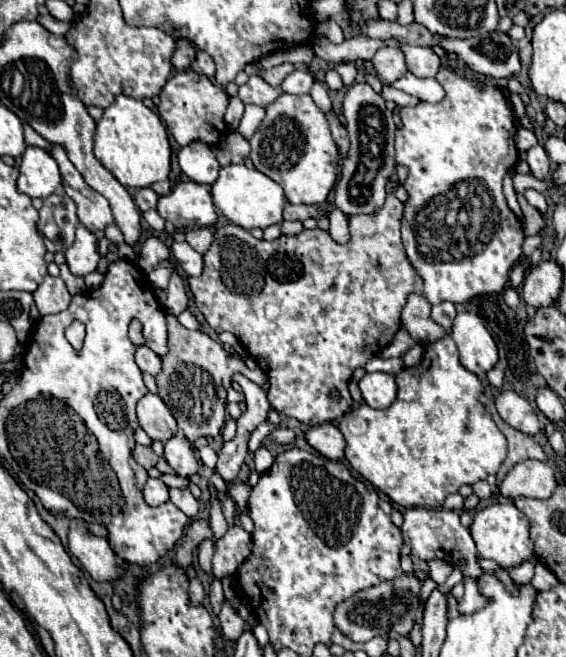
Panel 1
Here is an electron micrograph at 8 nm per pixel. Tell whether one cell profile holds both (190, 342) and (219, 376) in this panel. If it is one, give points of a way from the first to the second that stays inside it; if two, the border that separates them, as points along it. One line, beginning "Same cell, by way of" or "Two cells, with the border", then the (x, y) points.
Same cell, by way of (203, 356)

